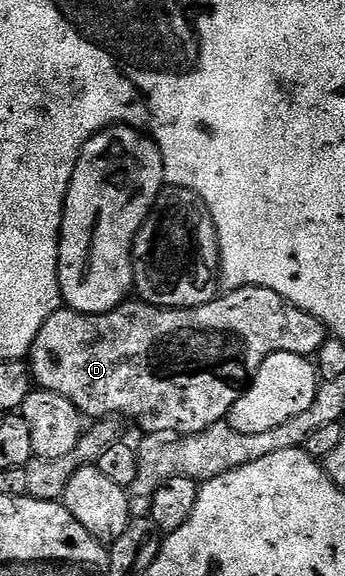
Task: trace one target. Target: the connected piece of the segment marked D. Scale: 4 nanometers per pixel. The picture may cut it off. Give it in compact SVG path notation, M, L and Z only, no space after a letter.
M243 286L234 287L224 293L225 296L222 294L220 297L214 297L210 303L204 303L198 307L162 309L152 307L150 303L126 301L114 311L108 311L102 315L84 315L68 309L51 313L51 317L47 317L47 321L39 329L27 356L27 366L32 382L40 390L59 393L59 397L67 397L67 401L71 401L71 405L75 405L75 409L79 409L83 415L89 415L94 421L110 417L120 417L125 421L130 419L131 422L138 423L143 429L142 432L145 433L171 431L175 435L190 435L207 429L211 425L222 422L228 416L229 410L233 408L235 401L241 396L243 388L257 374L261 362L268 355L274 355L280 351L290 351L296 355L313 357L316 356L317 350L320 349L327 337L325 326L320 321L308 315L303 309L291 305L283 297L279 297L279 293L271 293L271 289Z

